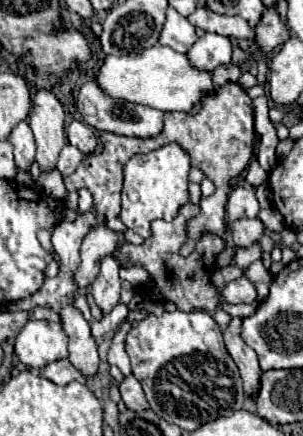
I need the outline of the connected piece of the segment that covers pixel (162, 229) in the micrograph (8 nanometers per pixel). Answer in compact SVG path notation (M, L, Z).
M189 202L181 208L179 216L175 220L171 220L171 222L155 220L151 224L153 236L147 238L141 246L123 244L119 248L119 260L121 260L123 266L141 264L151 274L151 278L165 278L165 284L159 284L159 292L165 300L175 302L179 310L191 312L191 310L199 308L199 310L213 312L215 306L217 306L217 298L215 298L217 288L209 284L209 276L213 272L217 254L225 248L223 238L221 236L201 236L201 240L197 242L197 248L191 256L187 256L187 258L179 256L179 248L185 244L185 222L189 218L195 218L197 212L199 212L199 208Z

